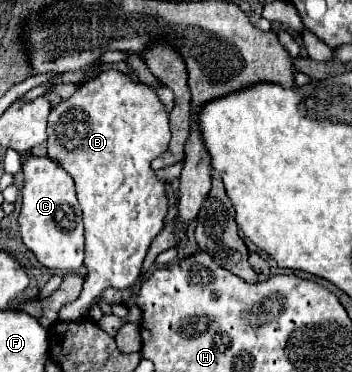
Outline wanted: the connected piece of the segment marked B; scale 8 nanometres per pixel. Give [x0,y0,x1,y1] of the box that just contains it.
[48,70,170,322]

